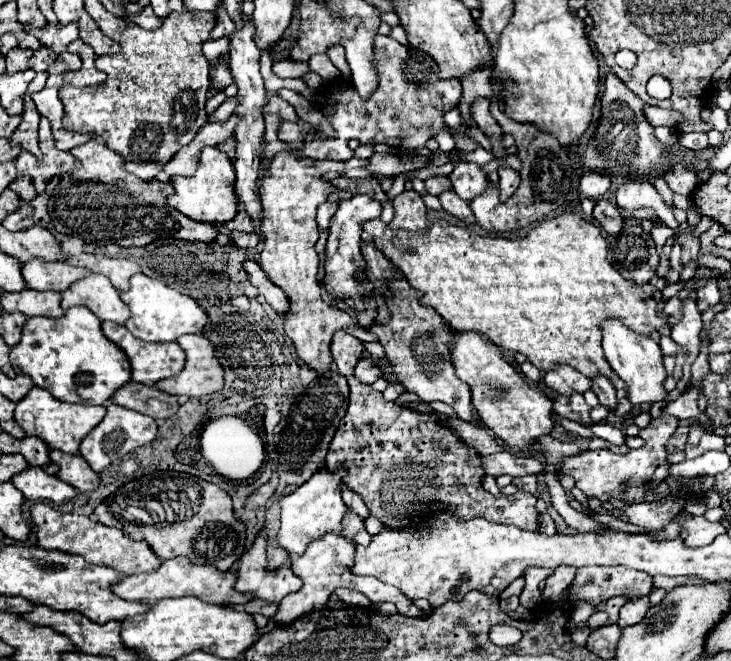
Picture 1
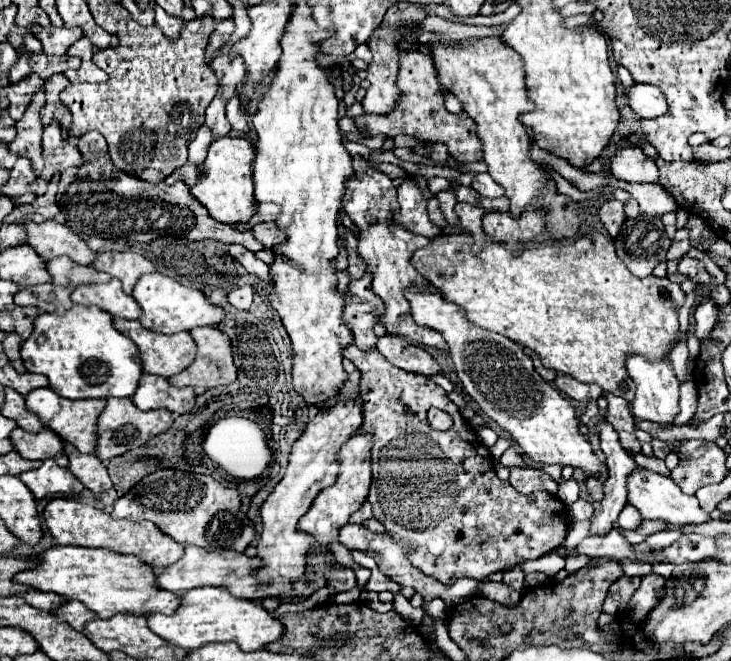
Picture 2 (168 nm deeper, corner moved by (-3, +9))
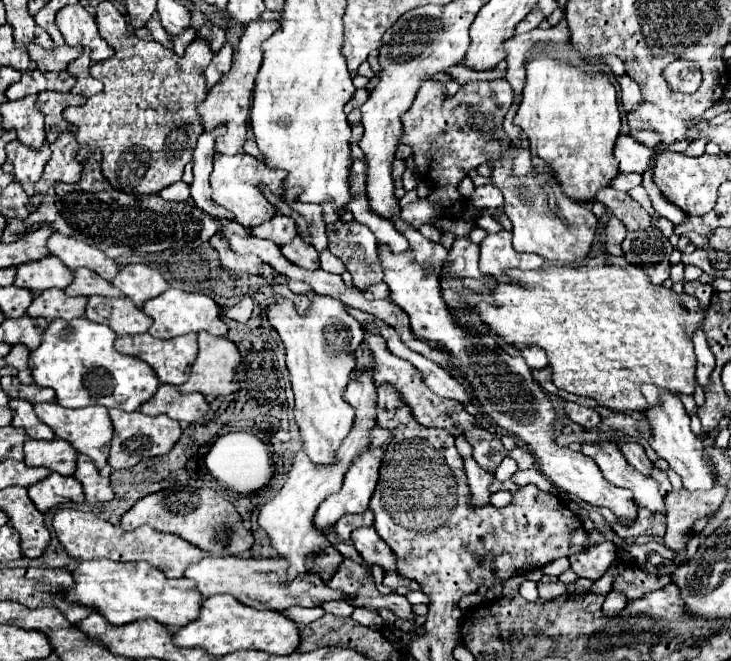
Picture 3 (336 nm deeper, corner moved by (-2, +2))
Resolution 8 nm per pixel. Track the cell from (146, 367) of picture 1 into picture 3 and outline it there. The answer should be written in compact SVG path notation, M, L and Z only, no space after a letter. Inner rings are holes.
M148 332L146 334L138 334L138 336L120 336L116 338L116 350L126 354L126 356L136 356L142 358L144 362L148 362L158 380L162 384L172 384L172 386L180 386L188 380L190 374L190 366L198 354L198 342L196 342L196 334L186 334L186 336L176 336L170 340L158 340L152 338Z

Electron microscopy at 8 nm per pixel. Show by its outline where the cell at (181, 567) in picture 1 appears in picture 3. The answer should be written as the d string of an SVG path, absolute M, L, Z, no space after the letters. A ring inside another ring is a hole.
M228 556L228 558L204 558L196 564L190 564L186 570L186 578L194 580L198 584L198 590L204 598L214 596L214 594L232 594L240 602L252 606L252 608L266 608L266 610L286 610L292 606L304 606L304 608L314 608L320 602L328 600L350 600L348 594L340 590L332 590L318 574L304 574L286 584L288 576L288 562L282 558L238 558L238 556Z

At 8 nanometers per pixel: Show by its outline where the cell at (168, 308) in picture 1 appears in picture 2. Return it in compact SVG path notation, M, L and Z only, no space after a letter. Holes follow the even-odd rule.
M163 273L141 275L131 295L143 311L139 317L139 323L155 333L173 335L179 331L191 331L193 327L199 327L199 325L217 325L225 317L223 309L211 305L201 291L185 287Z

